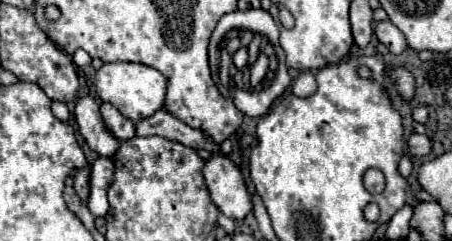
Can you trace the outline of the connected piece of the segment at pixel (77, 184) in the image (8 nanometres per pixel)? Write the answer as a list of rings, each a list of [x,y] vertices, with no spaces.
[[[84,167],[74,177],[74,191],[76,191],[76,195],[80,197],[82,203],[88,199],[88,191],[90,191],[90,187],[88,187],[88,175],[90,175],[90,171],[88,171],[88,167]]]

